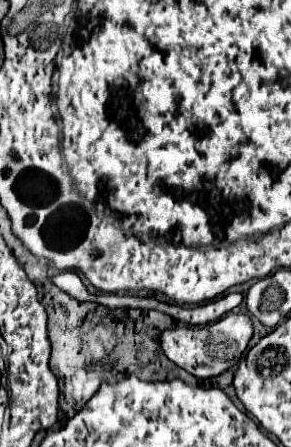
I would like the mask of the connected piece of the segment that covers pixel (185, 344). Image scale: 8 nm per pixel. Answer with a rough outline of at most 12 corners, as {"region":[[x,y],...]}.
{"region":[[247,313],[161,333],[169,361],[197,379],[237,365],[253,337]]}

